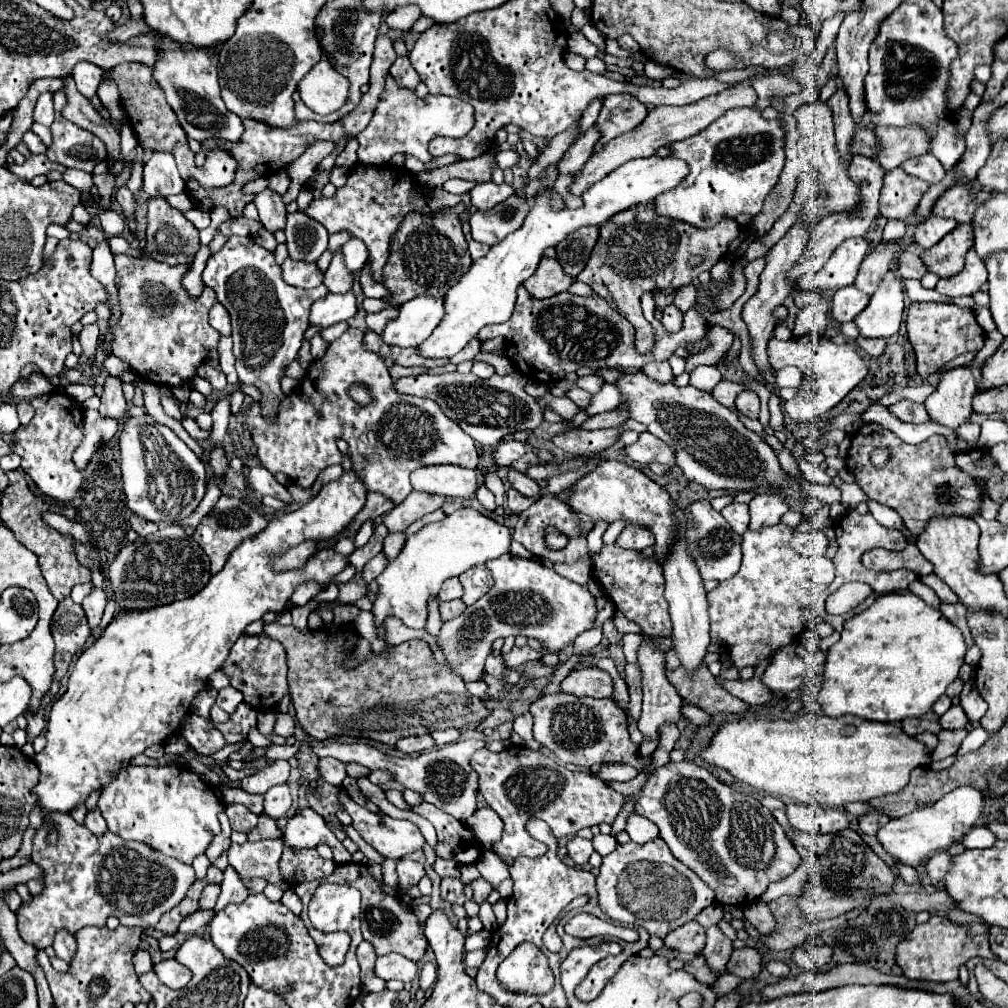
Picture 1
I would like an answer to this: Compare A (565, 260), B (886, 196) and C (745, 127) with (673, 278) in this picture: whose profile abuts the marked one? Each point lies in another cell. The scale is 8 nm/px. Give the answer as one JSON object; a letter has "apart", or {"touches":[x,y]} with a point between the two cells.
{"A":{"touches":[590,256]},"B":"apart","C":{"touches":[686,222]}}

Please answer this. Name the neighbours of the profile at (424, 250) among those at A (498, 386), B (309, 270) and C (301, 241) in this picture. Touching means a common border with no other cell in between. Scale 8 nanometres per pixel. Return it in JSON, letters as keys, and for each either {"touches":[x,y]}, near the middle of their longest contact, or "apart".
{"A":"apart","B":"apart","C":"apart"}

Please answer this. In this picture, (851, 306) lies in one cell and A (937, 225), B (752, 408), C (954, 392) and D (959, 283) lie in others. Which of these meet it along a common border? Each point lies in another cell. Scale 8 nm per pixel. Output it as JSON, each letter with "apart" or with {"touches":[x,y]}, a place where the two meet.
{"A":"apart","B":"apart","C":"apart","D":"apart"}

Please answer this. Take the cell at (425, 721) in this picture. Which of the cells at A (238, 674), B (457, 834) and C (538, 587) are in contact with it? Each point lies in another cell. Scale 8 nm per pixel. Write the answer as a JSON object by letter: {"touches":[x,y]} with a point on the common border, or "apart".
{"A":{"touches":[285,657]},"B":"apart","C":{"touches":[456,674]}}

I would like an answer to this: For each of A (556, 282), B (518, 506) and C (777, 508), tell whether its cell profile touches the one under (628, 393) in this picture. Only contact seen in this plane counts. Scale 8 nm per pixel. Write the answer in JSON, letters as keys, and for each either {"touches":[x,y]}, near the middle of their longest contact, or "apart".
{"A":"apart","B":"apart","C":{"touches":[766,490]}}

